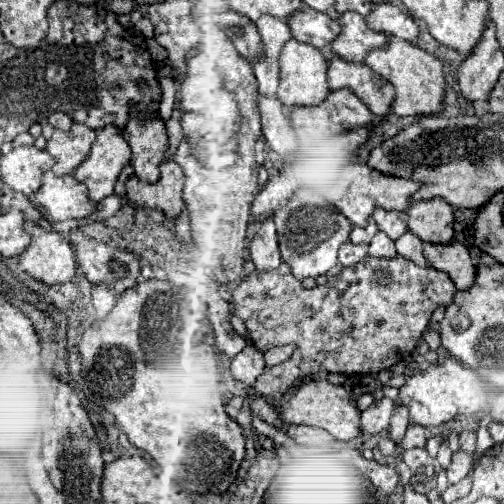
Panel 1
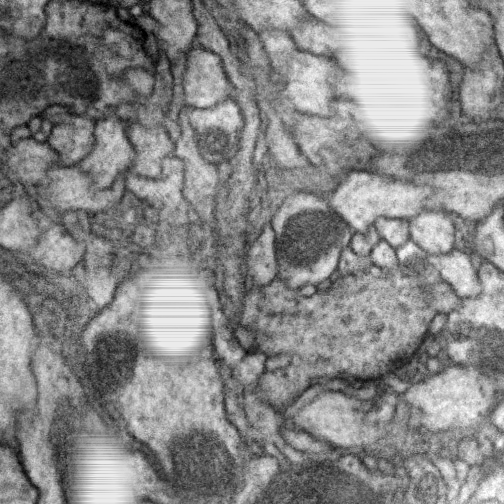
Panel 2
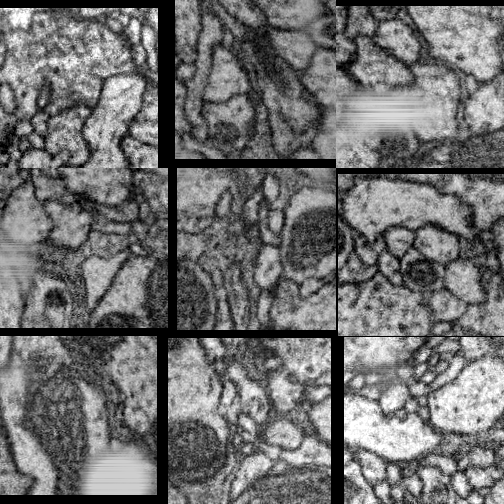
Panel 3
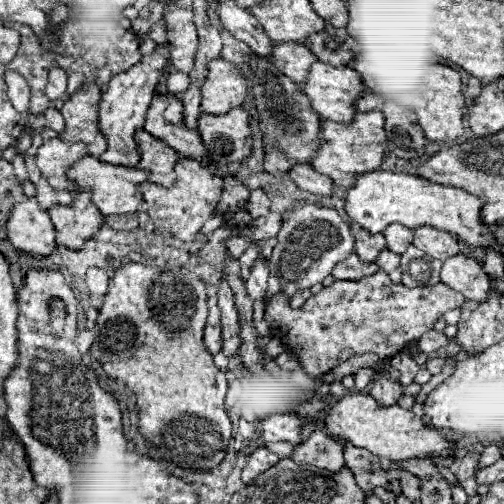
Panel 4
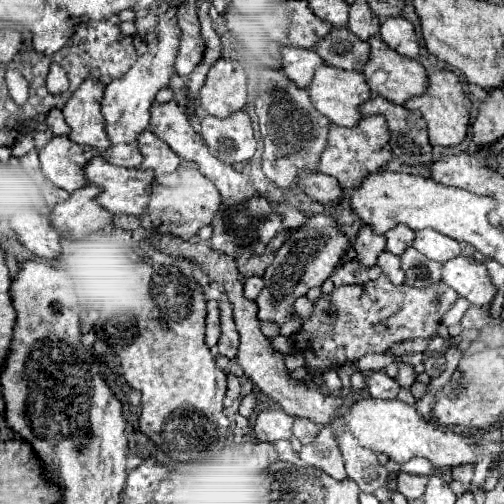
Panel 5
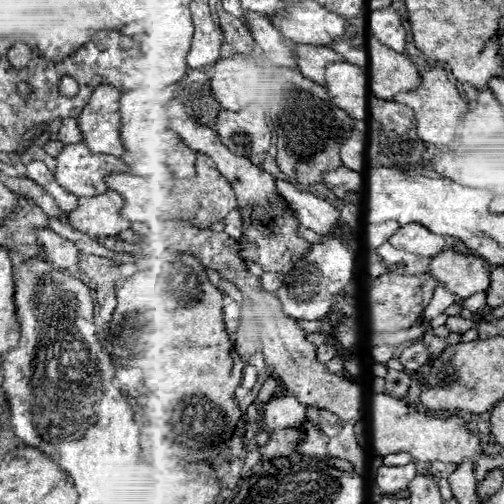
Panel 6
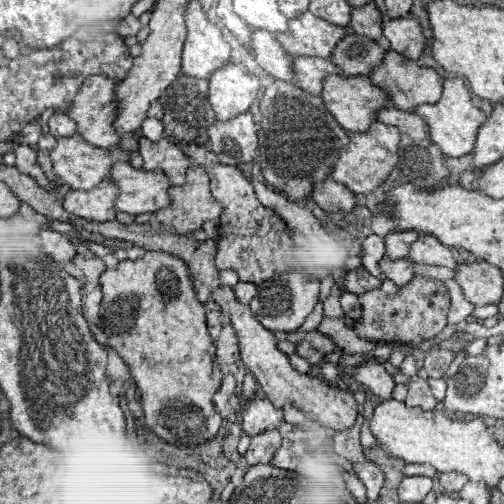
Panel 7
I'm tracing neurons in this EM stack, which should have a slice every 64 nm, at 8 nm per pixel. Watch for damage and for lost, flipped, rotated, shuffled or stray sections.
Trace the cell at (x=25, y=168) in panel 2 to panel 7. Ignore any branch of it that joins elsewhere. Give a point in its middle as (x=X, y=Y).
(x=82, y=166)

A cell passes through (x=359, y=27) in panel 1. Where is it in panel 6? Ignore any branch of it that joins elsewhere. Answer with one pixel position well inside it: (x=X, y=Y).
(x=382, y=71)

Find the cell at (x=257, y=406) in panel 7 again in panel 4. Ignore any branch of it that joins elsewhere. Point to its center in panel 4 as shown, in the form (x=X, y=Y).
(x=274, y=428)

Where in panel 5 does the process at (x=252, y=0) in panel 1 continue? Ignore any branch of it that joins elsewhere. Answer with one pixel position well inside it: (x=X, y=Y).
(x=290, y=23)

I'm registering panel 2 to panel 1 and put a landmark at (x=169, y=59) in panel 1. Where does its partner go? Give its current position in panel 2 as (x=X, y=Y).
(x=169, y=52)

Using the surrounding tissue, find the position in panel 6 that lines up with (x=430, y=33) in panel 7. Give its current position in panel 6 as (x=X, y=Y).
(x=414, y=25)

